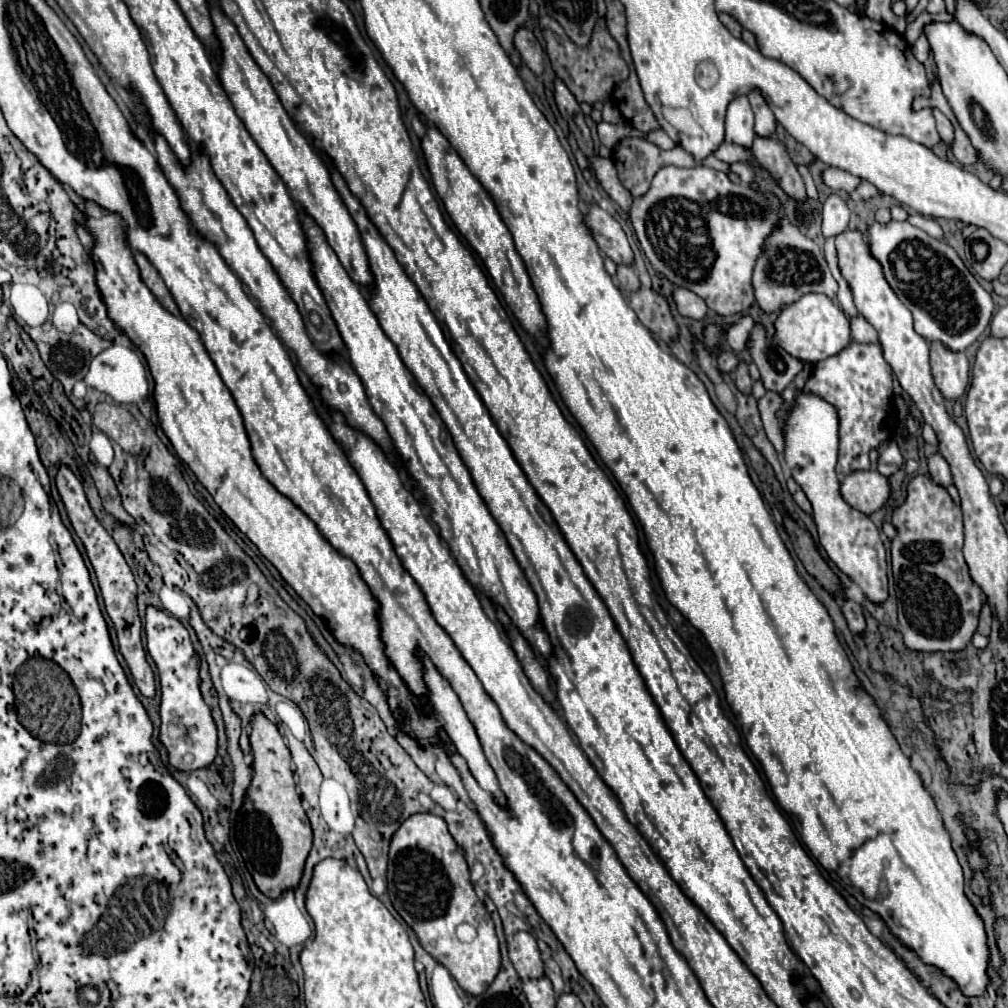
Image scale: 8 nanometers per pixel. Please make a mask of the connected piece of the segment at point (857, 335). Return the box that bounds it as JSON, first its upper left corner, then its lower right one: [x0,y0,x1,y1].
[852,315,878,343]

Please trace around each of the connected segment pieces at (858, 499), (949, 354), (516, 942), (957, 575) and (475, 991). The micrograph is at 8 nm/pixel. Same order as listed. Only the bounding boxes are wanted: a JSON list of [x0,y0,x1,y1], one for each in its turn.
[[842,471,890,515],[930,341,968,399],[508,931,544,979],[892,477,986,651],[388,813,500,995]]

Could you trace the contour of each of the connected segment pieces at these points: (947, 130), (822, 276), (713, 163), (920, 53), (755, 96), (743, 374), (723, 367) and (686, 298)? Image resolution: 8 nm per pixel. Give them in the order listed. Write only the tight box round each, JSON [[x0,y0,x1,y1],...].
[[934,109,954,145],[752,217,838,313],[612,137,728,195],[912,33,930,63],[748,93,776,137],[734,361,752,395],[718,351,740,373],[674,287,708,319]]

